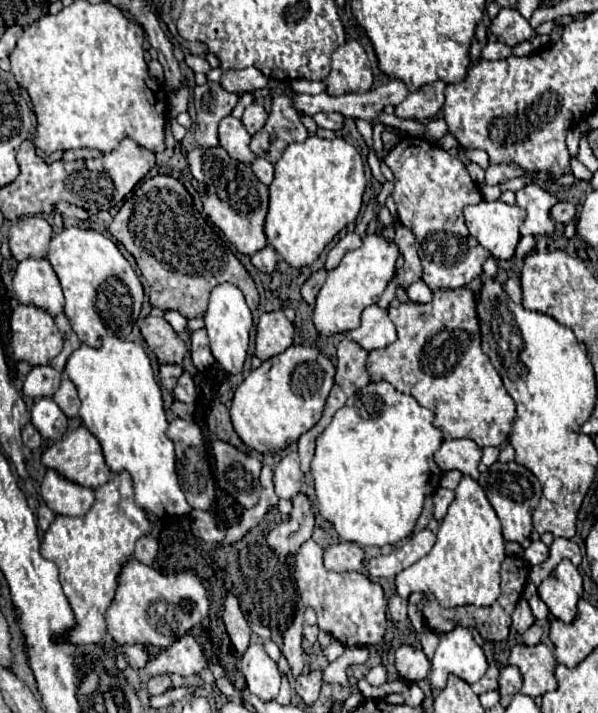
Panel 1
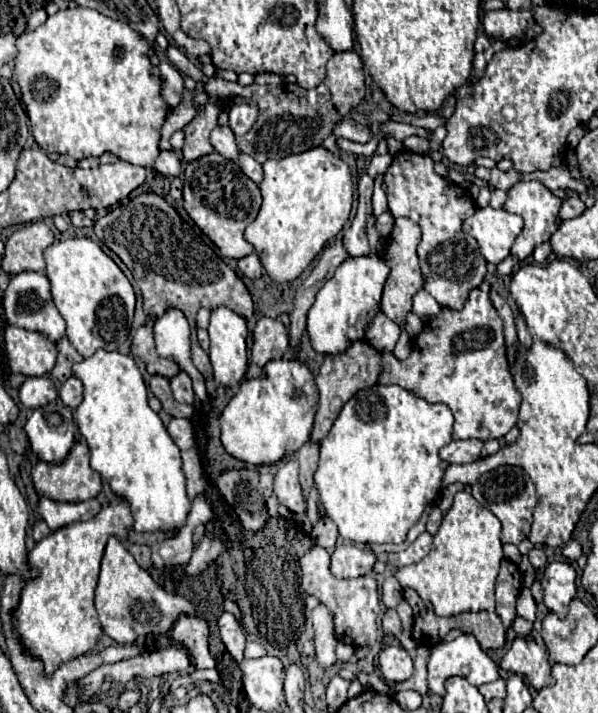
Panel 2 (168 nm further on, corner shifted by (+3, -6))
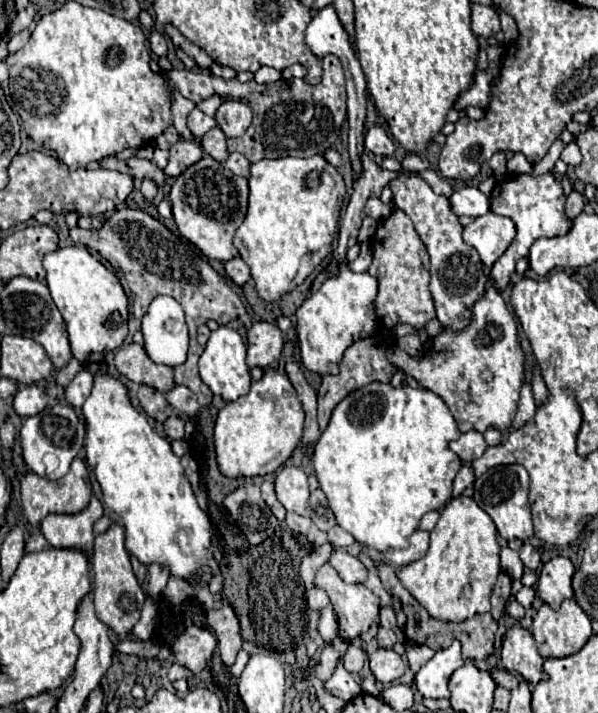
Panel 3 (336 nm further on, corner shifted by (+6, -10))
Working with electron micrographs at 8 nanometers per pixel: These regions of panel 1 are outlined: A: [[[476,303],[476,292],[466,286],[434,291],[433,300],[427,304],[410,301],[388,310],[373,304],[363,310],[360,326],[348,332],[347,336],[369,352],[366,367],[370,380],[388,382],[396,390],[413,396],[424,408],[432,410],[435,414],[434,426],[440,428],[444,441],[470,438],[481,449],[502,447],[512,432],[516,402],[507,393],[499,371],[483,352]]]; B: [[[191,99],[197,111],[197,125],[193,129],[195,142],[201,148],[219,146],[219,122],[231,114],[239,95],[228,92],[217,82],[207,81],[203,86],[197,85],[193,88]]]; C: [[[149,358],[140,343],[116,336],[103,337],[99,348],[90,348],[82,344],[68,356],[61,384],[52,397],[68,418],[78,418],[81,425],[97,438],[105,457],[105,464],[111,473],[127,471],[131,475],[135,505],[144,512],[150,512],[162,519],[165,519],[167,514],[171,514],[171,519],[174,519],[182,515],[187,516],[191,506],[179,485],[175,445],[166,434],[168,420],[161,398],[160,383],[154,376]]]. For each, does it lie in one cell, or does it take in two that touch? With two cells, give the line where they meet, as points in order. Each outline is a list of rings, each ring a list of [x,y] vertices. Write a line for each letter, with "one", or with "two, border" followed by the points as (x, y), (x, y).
A: two, border (388, 310), (388, 317), (395, 326), (397, 337), (385, 347), (369, 352)
B: one
C: two, border (63, 376), (65, 375), (68, 378), (76, 390), (79, 399), (77, 417)

